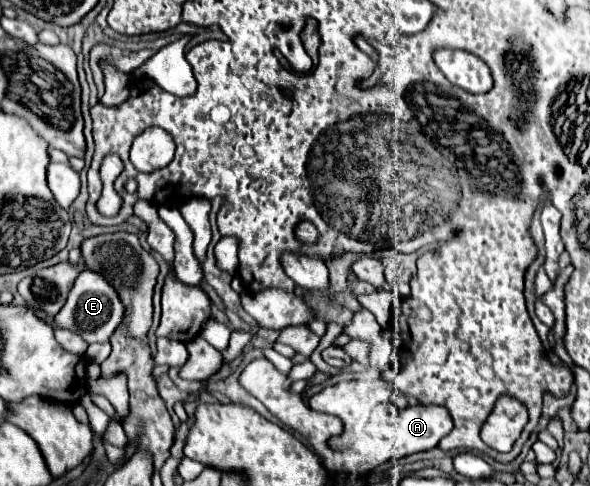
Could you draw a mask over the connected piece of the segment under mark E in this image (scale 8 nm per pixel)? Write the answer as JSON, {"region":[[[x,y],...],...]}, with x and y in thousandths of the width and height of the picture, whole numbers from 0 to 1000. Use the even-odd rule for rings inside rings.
{"region":[[[146,553],[129,574],[112,628],[95,648],[95,669],[105,677],[136,681],[139,698],[149,706],[176,706],[190,693],[197,673],[207,665],[207,648],[210,648],[207,615],[200,615],[200,603],[193,599],[193,591],[186,591],[186,582],[173,566]]]}

